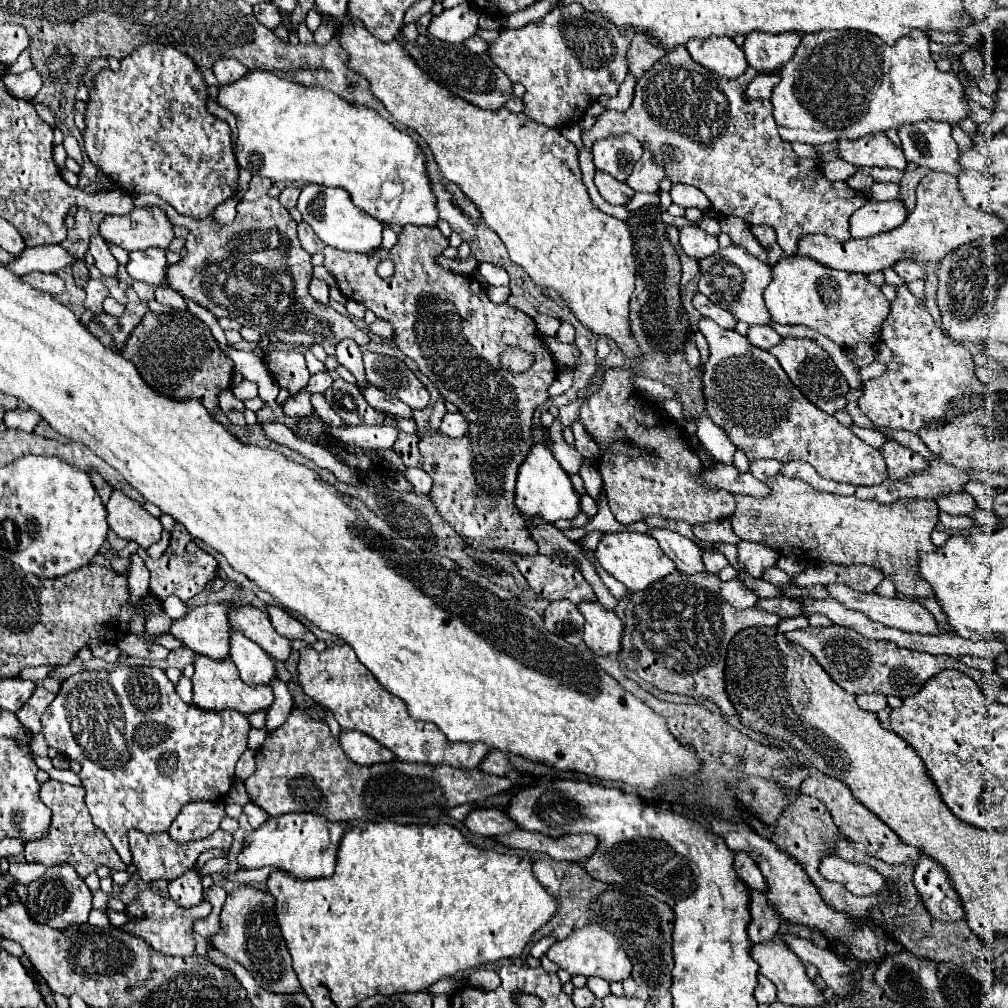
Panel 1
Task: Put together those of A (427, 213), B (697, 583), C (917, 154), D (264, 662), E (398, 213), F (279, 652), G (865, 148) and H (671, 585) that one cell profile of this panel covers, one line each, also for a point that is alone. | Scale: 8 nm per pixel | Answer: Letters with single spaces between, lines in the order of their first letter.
A E
B H
C
D
F
G

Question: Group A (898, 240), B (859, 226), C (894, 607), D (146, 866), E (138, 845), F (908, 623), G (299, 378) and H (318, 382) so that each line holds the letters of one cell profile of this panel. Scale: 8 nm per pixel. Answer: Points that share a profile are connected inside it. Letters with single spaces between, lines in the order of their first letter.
A
B
C F
D E
G
H

